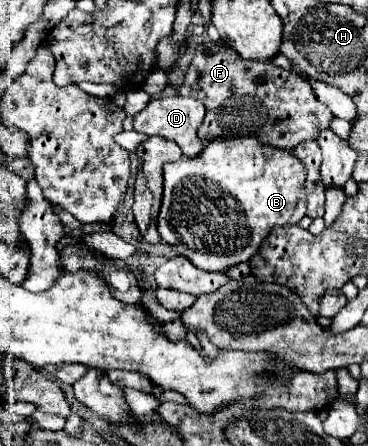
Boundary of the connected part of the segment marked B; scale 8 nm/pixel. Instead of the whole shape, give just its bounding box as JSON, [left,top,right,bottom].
[157,137,307,271]

